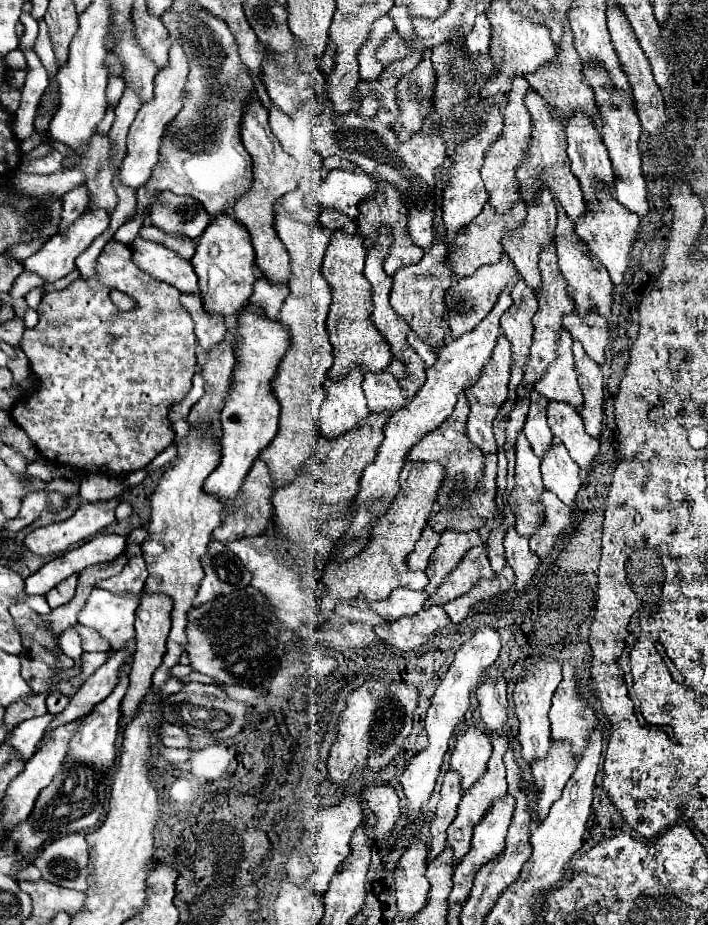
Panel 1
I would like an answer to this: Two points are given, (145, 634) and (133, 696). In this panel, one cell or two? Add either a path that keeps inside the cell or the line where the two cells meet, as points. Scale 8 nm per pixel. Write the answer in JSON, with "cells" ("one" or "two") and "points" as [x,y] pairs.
{"cells":"one","points":[[141,665]]}

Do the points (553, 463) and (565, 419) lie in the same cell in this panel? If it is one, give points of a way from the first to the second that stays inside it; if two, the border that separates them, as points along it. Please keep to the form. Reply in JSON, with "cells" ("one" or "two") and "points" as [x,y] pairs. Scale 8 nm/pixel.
{"cells":"two","points":[[555,441],[562,443],[566,447],[566,450],[568,450],[569,455],[572,457],[572,460],[574,460],[574,462],[578,464],[582,472]]}

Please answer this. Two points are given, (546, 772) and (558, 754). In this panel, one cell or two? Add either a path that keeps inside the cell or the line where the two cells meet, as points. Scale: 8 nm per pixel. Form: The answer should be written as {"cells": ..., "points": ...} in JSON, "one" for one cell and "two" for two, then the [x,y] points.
{"cells":"one","points":[[557,766]]}

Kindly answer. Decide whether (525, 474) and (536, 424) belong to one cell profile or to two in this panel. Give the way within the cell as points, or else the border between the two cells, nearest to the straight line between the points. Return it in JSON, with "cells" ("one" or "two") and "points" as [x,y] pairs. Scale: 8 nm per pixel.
{"cells":"two","points":[[522,432],[526,435],[527,441],[530,443],[531,449],[534,451],[534,454],[537,455],[539,459],[541,459]]}

